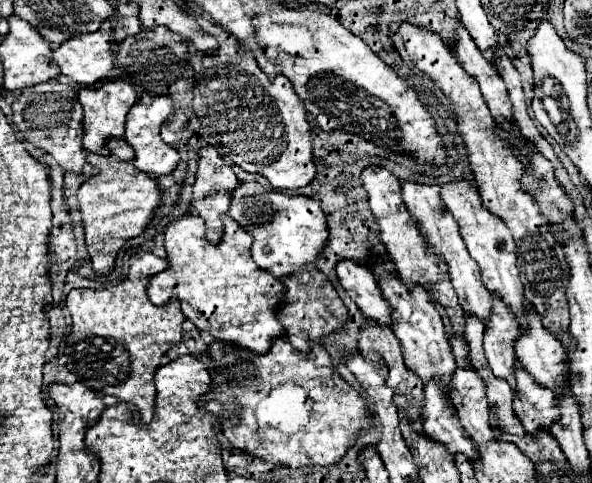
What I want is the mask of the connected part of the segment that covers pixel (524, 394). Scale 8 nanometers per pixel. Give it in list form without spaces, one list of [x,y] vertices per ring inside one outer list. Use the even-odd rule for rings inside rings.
[[[517,369],[517,391],[513,409],[531,435],[535,435],[537,431],[549,431],[551,425],[557,423],[561,417],[553,391],[537,385],[525,369]]]

